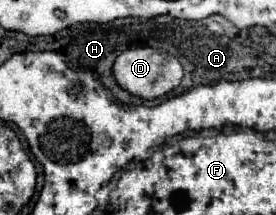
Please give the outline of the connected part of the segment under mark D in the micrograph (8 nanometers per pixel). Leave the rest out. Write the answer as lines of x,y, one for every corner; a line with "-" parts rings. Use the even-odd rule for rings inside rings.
129,48
117,56
113,64
113,76
121,88
127,92
141,96
145,100
153,100
165,96
167,92
175,90
183,78
183,66
175,56
159,54
155,48

